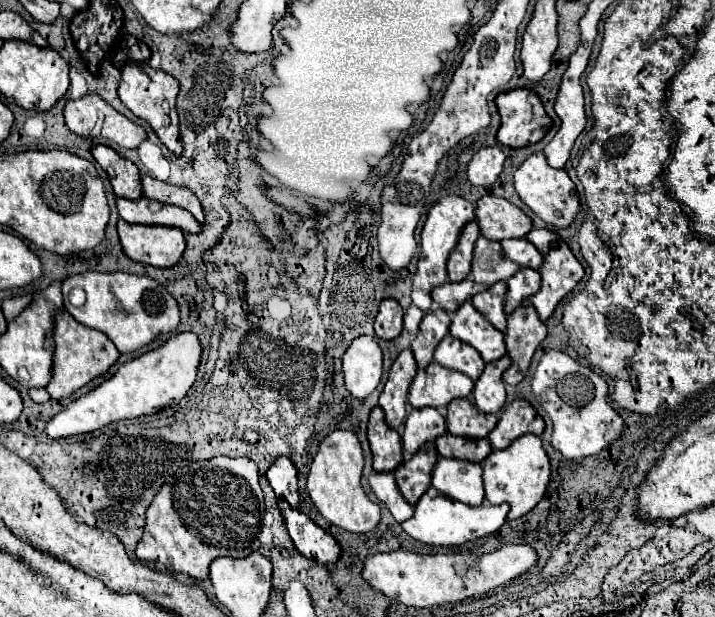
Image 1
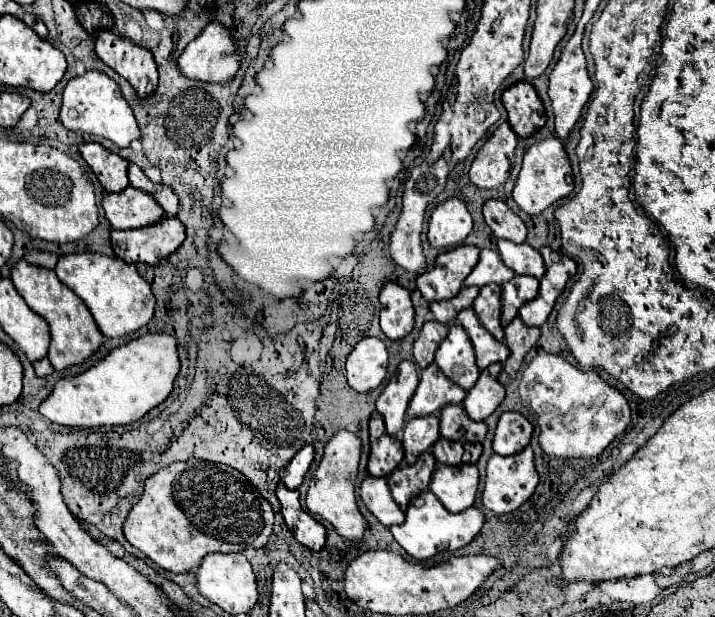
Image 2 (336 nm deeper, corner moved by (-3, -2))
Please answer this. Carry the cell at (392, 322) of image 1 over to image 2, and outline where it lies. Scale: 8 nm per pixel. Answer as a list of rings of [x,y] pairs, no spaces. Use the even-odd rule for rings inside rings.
[[[385,283],[381,293],[381,331],[389,339],[403,339],[411,333],[415,321],[415,309],[411,295],[397,283]]]

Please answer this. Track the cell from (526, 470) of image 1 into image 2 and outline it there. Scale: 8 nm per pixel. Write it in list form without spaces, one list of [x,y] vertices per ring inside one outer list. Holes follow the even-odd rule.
[[[525,447],[521,453],[515,453],[511,457],[503,457],[503,455],[493,455],[487,463],[487,475],[485,475],[485,489],[483,489],[483,507],[493,511],[493,513],[511,513],[515,509],[519,509],[535,491],[539,483],[539,475],[535,471],[535,463],[533,463],[533,451],[531,447]]]

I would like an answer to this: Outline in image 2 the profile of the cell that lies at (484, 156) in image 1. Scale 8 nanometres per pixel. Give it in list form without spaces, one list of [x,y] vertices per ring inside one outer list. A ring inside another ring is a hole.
[[[509,123],[499,125],[497,131],[479,149],[469,171],[471,181],[479,189],[501,187],[509,179],[511,167],[515,163],[515,145],[517,135],[509,127]]]

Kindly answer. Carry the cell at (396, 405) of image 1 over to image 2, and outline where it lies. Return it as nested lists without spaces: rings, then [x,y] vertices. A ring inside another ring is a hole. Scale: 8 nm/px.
[[[403,361],[391,381],[385,385],[383,393],[377,399],[377,411],[383,415],[389,435],[395,435],[405,425],[407,405],[417,389],[419,377],[413,361]]]

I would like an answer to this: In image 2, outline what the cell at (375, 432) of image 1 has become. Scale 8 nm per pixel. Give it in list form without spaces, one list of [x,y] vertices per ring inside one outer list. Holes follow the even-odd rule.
[[[375,411],[369,419],[369,439],[371,439],[371,453],[367,469],[373,477],[387,477],[395,471],[403,459],[401,441],[391,437],[385,431],[381,415]]]

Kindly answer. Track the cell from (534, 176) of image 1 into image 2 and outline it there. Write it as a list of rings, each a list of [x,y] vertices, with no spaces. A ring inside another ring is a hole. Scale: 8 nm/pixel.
[[[551,137],[551,139],[543,139],[543,141],[537,141],[535,145],[531,145],[523,157],[523,165],[521,165],[521,171],[519,171],[515,189],[513,189],[515,203],[525,213],[539,215],[555,201],[567,197],[571,191],[573,191],[573,173],[571,173],[571,163],[563,149],[561,139]]]

